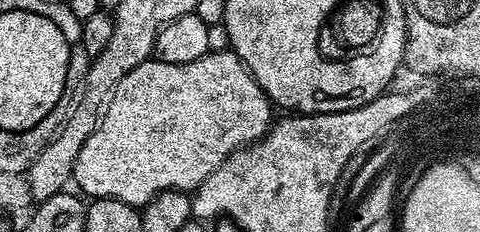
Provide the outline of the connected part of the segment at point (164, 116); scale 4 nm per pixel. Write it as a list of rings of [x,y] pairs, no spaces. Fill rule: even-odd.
[[[231,49],[211,50],[200,56],[200,60],[188,64],[147,60],[132,68],[114,89],[96,132],[84,140],[84,148],[80,148],[80,156],[76,156],[73,185],[78,185],[77,189],[87,199],[115,198],[135,208],[146,206],[165,190],[193,192],[224,164],[229,154],[257,142],[269,132],[270,110],[270,97]]]

